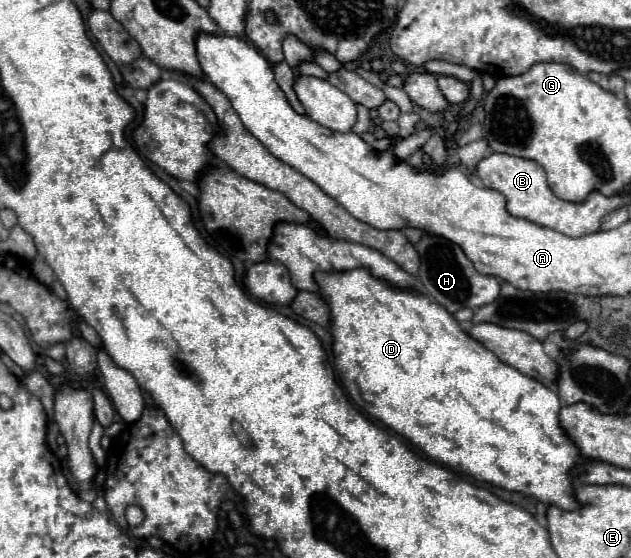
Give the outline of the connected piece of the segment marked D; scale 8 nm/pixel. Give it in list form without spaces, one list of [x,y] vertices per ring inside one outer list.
[[[352,269],[352,271],[344,271],[344,273],[316,273],[316,281],[320,281],[320,297],[324,299],[324,303],[332,311],[332,327],[334,327],[332,337],[334,337],[334,355],[336,355],[338,379],[346,387],[352,401],[360,409],[364,409],[368,415],[382,421],[390,429],[394,429],[398,435],[404,435],[408,441],[418,445],[434,461],[440,461],[440,463],[444,463],[456,471],[462,471],[462,473],[474,477],[476,481],[484,481],[484,483],[502,487],[502,489],[512,491],[512,493],[536,497],[540,503],[554,505],[554,507],[560,507],[564,511],[574,511],[574,509],[582,507],[574,495],[574,483],[576,481],[572,477],[572,471],[576,469],[578,463],[584,461],[584,457],[582,457],[580,449],[576,447],[576,443],[566,435],[566,431],[560,425],[558,417],[560,417],[562,403],[560,403],[558,393],[552,387],[546,387],[544,383],[540,383],[540,381],[520,373],[518,369],[502,363],[492,351],[488,351],[484,345],[480,345],[476,339],[472,339],[466,331],[462,331],[462,327],[458,325],[454,315],[450,315],[442,305],[430,303],[428,297],[422,295],[420,291],[402,291],[402,289],[390,287],[386,281],[372,277],[368,273],[368,269]]]

